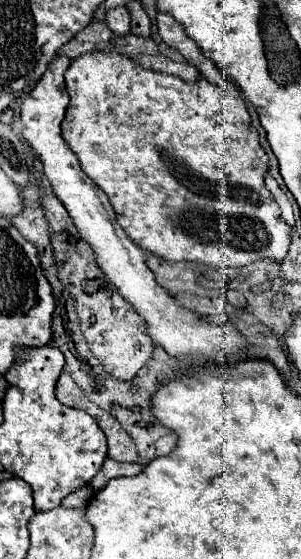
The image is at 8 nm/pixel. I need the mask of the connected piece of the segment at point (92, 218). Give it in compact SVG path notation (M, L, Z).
M57 54L35 88L27 94L21 104L21 122L23 122L23 138L35 150L39 160L43 162L43 172L51 182L55 196L61 200L65 210L69 212L79 236L93 248L95 260L99 268L105 272L107 280L115 284L119 294L133 304L137 314L147 322L149 336L155 344L161 344L171 356L181 360L197 360L197 364L209 362L229 362L247 346L245 338L235 330L233 324L209 324L203 322L195 312L181 306L163 286L157 284L155 274L145 264L143 250L123 232L123 228L115 220L115 212L101 188L93 184L93 180L79 168L77 156L69 150L65 140L59 134L59 126L65 118L65 108L69 104L69 94L65 90L63 74L69 68L71 58L65 54Z

